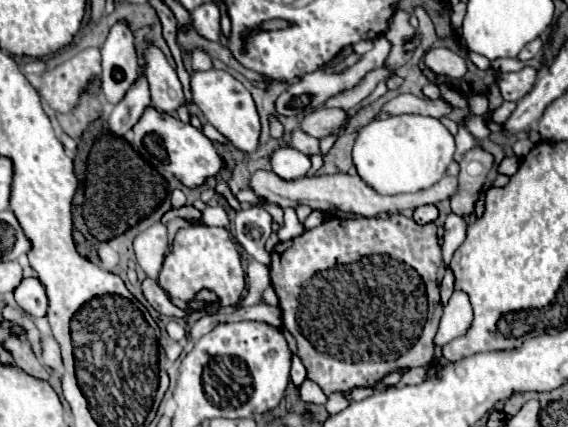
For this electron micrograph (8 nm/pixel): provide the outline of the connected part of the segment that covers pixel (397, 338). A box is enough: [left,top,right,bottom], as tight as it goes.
[270,214,444,394]

